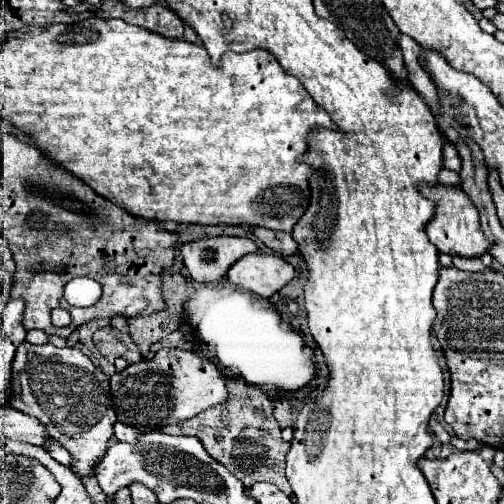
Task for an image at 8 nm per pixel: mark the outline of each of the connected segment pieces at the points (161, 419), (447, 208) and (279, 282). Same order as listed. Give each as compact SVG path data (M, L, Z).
M163 347L153 359L131 363L111 377L111 397L117 419L141 433L187 421L211 405L223 405L227 395L227 381L215 363L193 351L173 347Z
M419 185L419 191L427 195L427 199L433 199L437 205L435 217L427 223L427 237L429 241L447 255L459 255L459 257L481 257L487 253L493 243L485 237L481 223L479 223L479 209L473 205L469 195L461 187L447 187L447 185Z
M249 253L235 261L229 271L227 279L255 295L269 299L275 291L279 291L285 283L293 279L293 267L275 253Z

